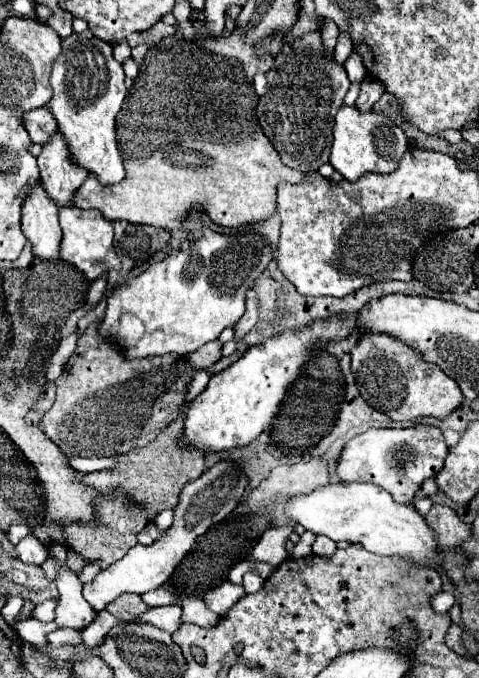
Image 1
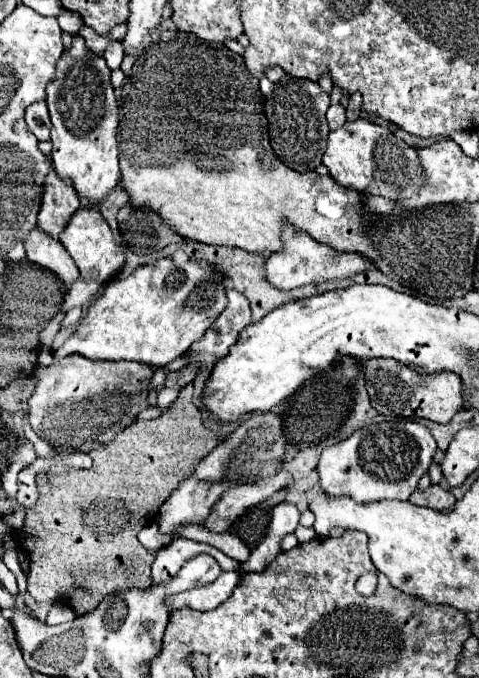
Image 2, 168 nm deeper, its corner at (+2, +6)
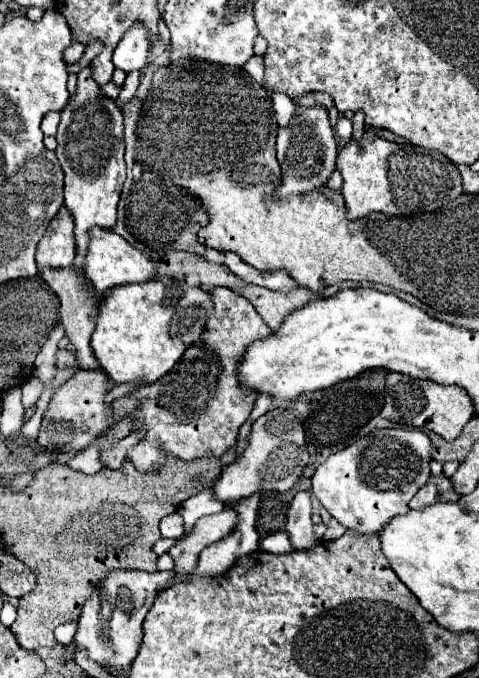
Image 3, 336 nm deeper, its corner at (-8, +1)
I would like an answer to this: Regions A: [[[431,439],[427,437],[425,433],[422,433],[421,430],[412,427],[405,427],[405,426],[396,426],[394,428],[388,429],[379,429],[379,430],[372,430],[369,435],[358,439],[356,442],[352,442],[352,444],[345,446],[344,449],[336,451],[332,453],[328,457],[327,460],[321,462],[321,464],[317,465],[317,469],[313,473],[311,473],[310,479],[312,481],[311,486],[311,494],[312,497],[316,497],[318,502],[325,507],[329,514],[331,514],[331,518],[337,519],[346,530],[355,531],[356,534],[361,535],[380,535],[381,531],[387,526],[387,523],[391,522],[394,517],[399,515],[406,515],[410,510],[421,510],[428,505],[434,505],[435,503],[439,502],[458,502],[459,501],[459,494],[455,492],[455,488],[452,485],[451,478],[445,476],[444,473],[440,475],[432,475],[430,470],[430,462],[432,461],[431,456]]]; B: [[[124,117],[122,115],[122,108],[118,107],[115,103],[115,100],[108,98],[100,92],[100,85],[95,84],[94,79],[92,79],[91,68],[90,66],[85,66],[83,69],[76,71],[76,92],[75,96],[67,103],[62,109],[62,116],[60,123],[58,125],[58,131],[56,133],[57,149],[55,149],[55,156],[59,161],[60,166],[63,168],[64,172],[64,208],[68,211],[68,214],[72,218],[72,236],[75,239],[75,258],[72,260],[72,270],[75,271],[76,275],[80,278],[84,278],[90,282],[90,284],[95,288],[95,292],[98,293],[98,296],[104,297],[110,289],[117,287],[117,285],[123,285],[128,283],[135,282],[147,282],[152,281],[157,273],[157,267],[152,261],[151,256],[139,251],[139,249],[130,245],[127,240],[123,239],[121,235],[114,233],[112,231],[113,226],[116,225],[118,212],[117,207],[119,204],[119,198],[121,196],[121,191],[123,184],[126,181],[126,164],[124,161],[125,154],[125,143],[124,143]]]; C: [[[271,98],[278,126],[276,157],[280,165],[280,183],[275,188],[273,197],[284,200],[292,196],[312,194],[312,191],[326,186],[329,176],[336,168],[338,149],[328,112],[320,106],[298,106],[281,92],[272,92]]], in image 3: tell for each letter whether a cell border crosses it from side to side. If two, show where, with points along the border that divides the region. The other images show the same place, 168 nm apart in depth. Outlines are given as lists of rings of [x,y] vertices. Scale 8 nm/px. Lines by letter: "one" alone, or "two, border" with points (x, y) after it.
A: two, border (431, 475), (408, 500), (407, 503), (410, 509)
B: two, border (111, 230), (97, 226), (89, 233), (87, 250), (84, 256), (85, 278)
C: two, border (298, 106), (293, 113), (292, 121), (287, 126), (278, 128)

